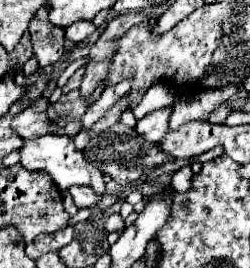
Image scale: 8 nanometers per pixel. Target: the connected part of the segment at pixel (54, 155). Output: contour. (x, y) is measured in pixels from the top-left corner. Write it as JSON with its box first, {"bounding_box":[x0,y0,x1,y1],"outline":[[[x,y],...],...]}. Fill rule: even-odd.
{"bounding_box":[20,135,106,195],"outline":[[[44,135],[40,139],[34,141],[24,141],[24,147],[20,149],[22,159],[20,163],[30,169],[30,171],[48,171],[48,175],[54,179],[54,183],[58,185],[58,189],[66,191],[70,185],[88,185],[94,187],[96,195],[104,195],[106,193],[106,183],[102,179],[102,171],[94,165],[90,165],[82,151],[78,151],[74,147],[74,141],[70,137],[60,137],[60,135]]]}

